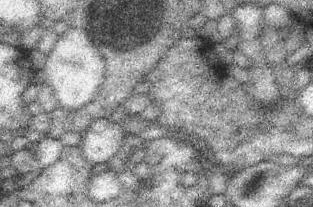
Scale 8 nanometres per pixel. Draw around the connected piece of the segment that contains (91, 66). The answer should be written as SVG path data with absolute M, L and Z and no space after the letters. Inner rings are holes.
M70 27L58 36L55 46L47 54L47 62L42 72L46 75L48 85L52 88L60 106L68 111L76 111L88 105L100 91L105 77L104 57L84 29Z

